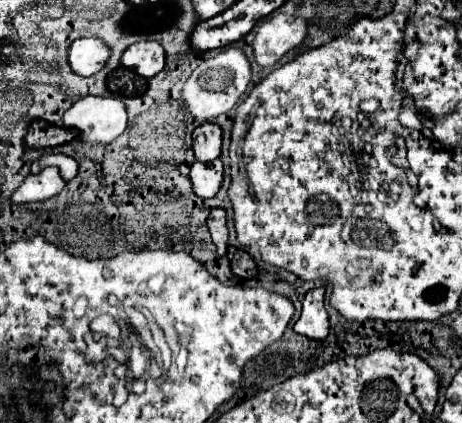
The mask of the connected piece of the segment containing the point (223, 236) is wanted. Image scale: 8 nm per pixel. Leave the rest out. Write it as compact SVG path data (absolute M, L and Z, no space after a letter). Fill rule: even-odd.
M212 208L206 224L208 224L208 230L212 234L212 242L218 248L218 256L224 256L226 248L228 248L228 228L226 228L224 208Z

